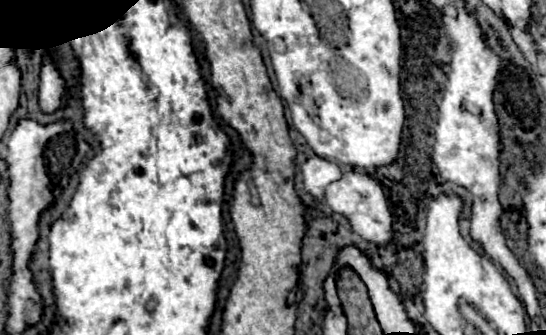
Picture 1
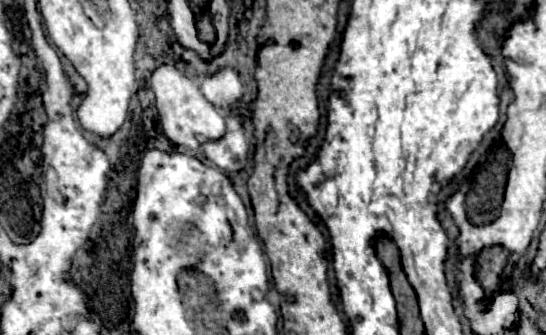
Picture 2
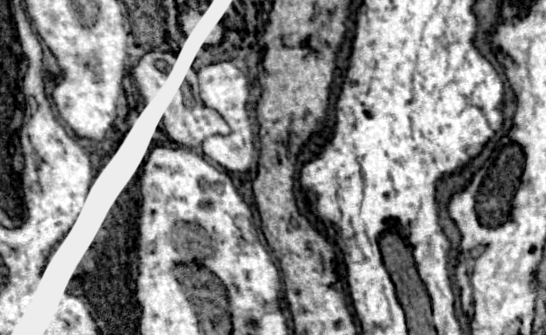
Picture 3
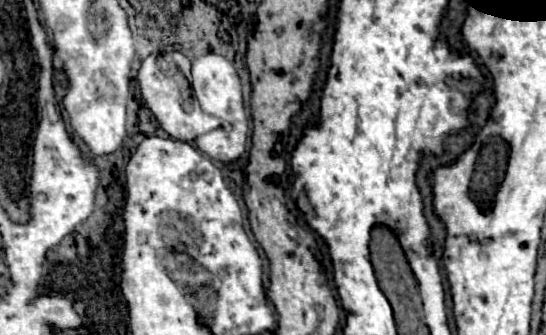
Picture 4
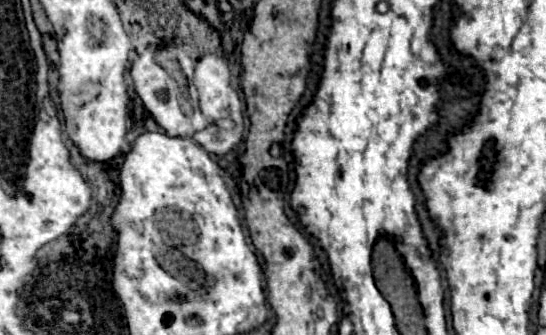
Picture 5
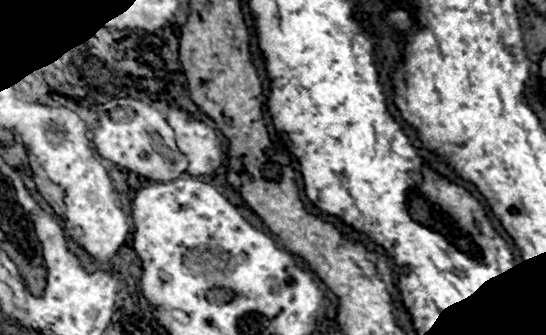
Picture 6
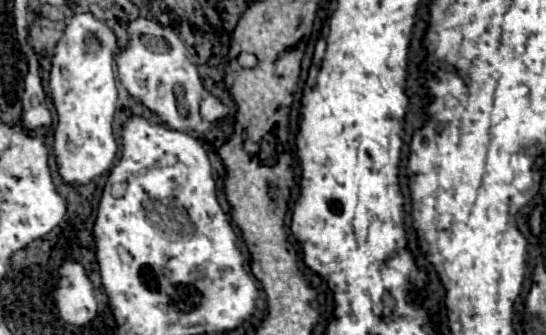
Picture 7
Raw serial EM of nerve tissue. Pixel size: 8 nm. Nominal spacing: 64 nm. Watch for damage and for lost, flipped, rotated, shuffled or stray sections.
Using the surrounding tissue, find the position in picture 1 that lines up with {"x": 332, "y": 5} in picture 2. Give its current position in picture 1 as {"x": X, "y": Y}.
{"x": 230, "y": 334}

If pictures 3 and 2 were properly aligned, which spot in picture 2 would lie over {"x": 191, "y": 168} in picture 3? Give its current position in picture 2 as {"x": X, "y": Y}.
{"x": 185, "y": 164}

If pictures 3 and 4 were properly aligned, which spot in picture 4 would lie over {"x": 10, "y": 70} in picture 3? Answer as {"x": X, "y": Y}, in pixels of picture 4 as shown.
{"x": 27, "y": 80}

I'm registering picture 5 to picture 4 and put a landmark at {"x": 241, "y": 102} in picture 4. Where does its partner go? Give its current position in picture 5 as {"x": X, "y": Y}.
{"x": 241, "y": 102}

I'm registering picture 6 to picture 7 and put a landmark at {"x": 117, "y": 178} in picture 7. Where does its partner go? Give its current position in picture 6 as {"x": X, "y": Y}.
{"x": 138, "y": 247}

